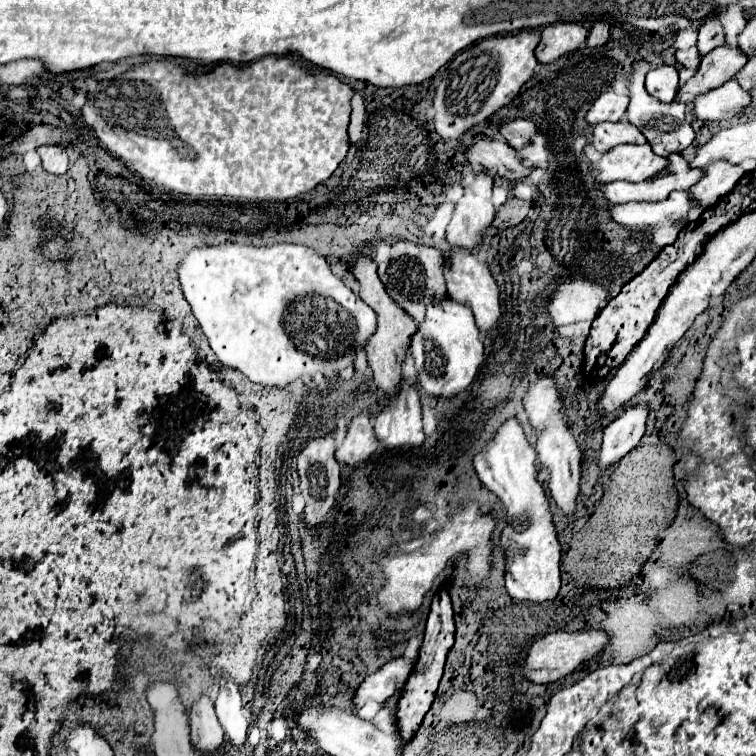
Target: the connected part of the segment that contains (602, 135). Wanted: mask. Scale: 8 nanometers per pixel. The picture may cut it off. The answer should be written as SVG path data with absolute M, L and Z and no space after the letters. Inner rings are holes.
M628 120L620 122L600 122L594 126L592 144L598 152L608 152L618 144L644 144L646 138Z

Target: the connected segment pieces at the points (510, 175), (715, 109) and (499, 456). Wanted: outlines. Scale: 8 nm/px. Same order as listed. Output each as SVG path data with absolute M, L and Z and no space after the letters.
M480 138L474 144L464 148L466 160L474 166L480 164L488 170L494 170L506 180L518 180L532 174L532 168L526 168L518 158L514 148L510 148L500 138Z
M730 78L722 86L712 88L694 98L694 112L700 120L726 120L740 114L750 104L750 94Z
M508 418L496 430L494 438L472 458L472 466L482 484L492 490L506 506L510 524L518 524L514 516L528 516L528 526L516 530L508 526L502 536L502 544L508 546L506 558L506 590L514 600L546 602L554 600L560 590L560 542L556 538L556 526L552 524L548 496L536 482L534 468L536 452L528 444L522 426L516 418Z

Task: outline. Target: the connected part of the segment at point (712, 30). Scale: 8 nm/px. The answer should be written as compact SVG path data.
M708 16L708 20L698 30L696 48L700 50L700 56L704 56L704 54L708 54L708 50L720 46L720 42L724 42L724 30L716 16Z

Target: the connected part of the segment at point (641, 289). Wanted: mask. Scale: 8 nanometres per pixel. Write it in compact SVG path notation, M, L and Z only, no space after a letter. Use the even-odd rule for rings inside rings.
M680 238L670 246L666 246L638 276L634 276L628 284L624 284L622 292L608 302L608 306L598 314L592 324L588 342L586 342L586 378L604 378L608 370L622 364L624 358L632 352L632 348L642 340L648 326L654 322L656 310L668 294L668 288L676 282L680 272L698 258L694 254L694 238Z

